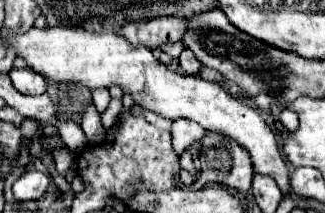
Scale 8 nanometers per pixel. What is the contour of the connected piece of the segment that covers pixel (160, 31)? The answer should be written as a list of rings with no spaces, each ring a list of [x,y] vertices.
[[[157,17],[149,21],[137,21],[123,25],[117,35],[131,41],[131,45],[143,45],[155,49],[163,43],[175,43],[187,31],[187,19],[179,17]]]

